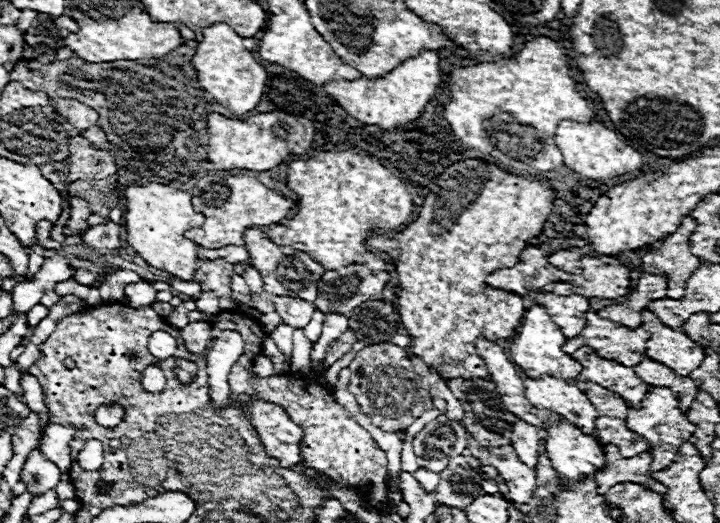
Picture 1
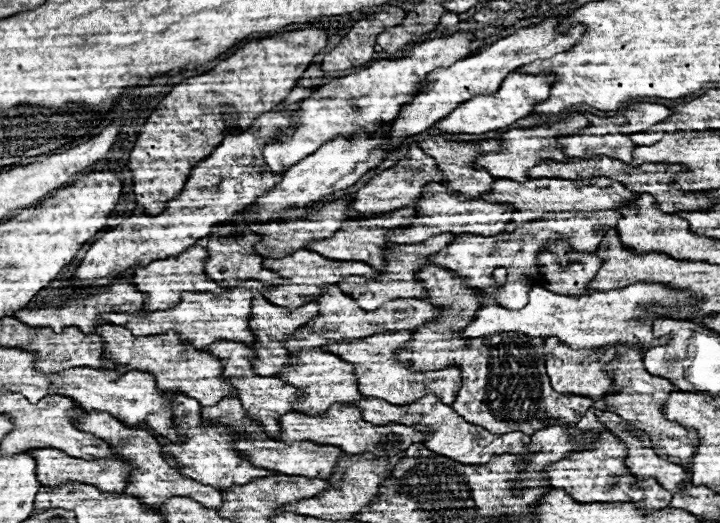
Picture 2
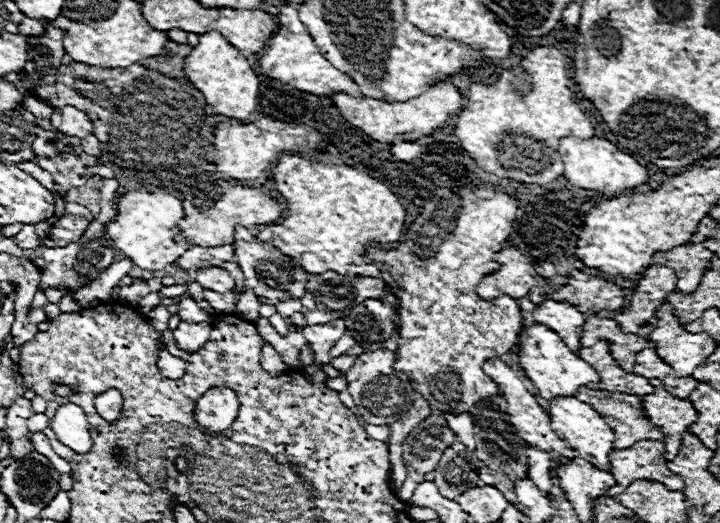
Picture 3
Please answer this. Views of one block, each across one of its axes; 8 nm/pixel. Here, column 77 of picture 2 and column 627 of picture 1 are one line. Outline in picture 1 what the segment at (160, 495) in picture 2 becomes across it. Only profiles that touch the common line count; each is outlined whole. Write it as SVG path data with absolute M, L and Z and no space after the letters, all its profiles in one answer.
M648 386L648 396L644 398L644 404L640 408L630 408L628 410L628 418L626 425L630 430L638 432L640 436L644 436L650 446L658 446L658 444L672 444L672 446L680 446L684 444L696 430L696 424L692 424L688 420L688 416L684 412L680 412L678 408L678 400L674 398L674 394L668 388L654 388Z

